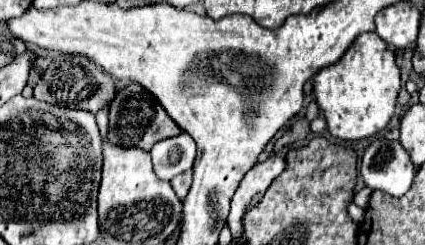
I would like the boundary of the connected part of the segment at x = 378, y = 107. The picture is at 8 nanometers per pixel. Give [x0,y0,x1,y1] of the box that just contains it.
[314,32,400,140]

